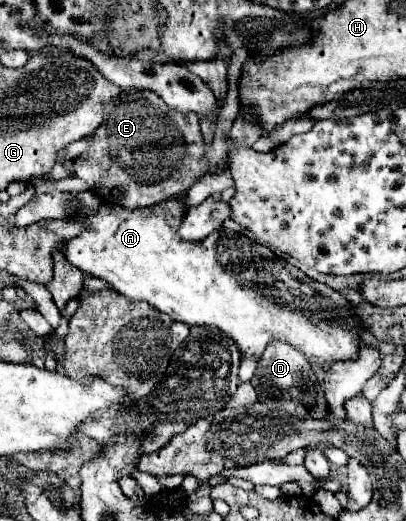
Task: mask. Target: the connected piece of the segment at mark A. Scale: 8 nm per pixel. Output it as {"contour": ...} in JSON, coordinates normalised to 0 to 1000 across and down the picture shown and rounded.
{"contour":[[[441,376],[382,395],[313,403],[278,380],[273,388],[249,388],[239,407],[185,407],[165,418],[195,422],[219,438],[195,445],[185,457],[155,461],[145,468],[145,480],[185,514],[254,534],[308,572],[357,576],[392,599],[466,626],[530,626],[549,633],[603,679],[643,683],[658,660],[687,649],[746,676],[756,691],[781,691],[786,699],[879,687],[879,672],[889,664],[879,653],[889,641],[884,610],[865,607],[869,595],[850,583],[850,572],[835,560],[766,537],[712,499],[677,491],[663,476],[633,464],[613,464],[613,457],[594,445],[539,438],[490,464],[451,461],[436,449],[441,426],[451,426],[451,411],[461,407],[451,384],[456,380]]]}

